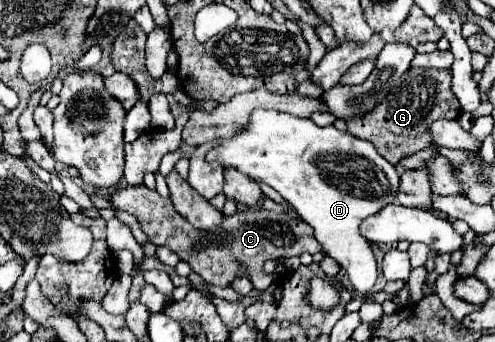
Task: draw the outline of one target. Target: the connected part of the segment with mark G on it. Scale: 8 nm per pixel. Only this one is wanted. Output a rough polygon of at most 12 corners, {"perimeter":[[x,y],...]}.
{"perimeter":[[409,68],[347,130],[399,162],[461,106],[451,70]]}

